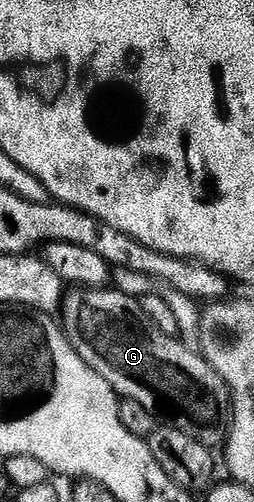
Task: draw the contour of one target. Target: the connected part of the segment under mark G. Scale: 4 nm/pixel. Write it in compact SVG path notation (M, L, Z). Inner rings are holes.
M72 288L65 293L62 303L62 329L68 335L68 343L76 349L78 356L86 360L98 376L102 376L112 385L120 398L138 400L157 419L176 426L182 432L194 436L209 448L215 447L216 434L212 431L215 422L231 423L232 392L227 384L214 372L214 368L205 360L203 353L191 350L180 343L179 337L171 338L156 327L142 312L139 301L120 290L86 290Z

